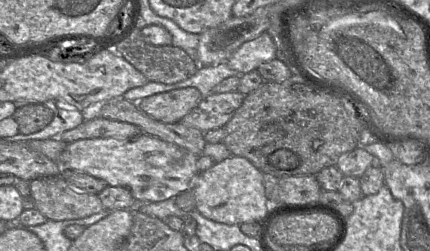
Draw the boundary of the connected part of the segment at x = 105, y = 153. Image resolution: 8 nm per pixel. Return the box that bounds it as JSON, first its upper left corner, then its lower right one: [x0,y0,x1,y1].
[61,133,198,202]

